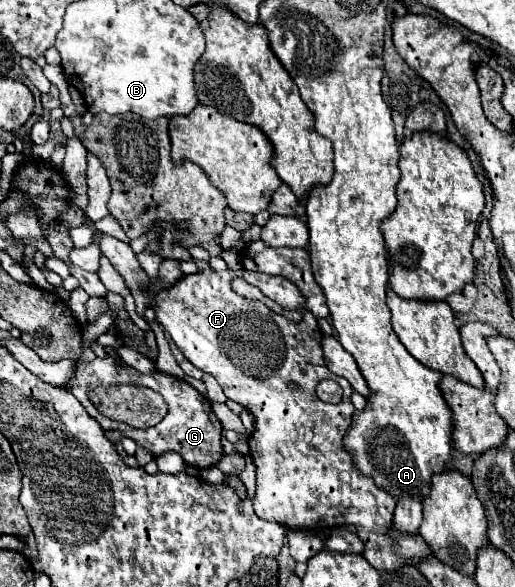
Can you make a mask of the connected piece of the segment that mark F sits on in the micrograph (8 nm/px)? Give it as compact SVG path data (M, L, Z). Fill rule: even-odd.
M201 270L197 274L185 276L175 288L159 292L153 298L153 306L157 310L157 322L165 328L165 332L173 338L185 358L201 368L203 372L217 378L227 398L239 402L255 416L255 432L249 438L251 458L257 466L257 492L253 498L255 514L261 520L277 522L283 526L325 530L341 524L353 524L359 530L359 538L365 544L363 556L377 570L395 570L403 564L417 564L425 556L431 554L429 546L417 538L401 538L401 542L389 542L385 538L385 526L389 526L389 518L393 518L395 498L389 498L383 490L377 490L373 482L355 470L349 454L341 448L341 438L349 428L351 416L355 412L351 404L351 384L335 376L323 360L321 352L321 330L311 312L305 312L305 320L299 324L287 322L279 318L277 324L257 324L257 304L237 296L231 290L231 280L235 278L233 270ZM331 378L343 388L341 404L325 404L317 398L315 388L321 380ZM287 382L295 382L299 390L287 390Z

